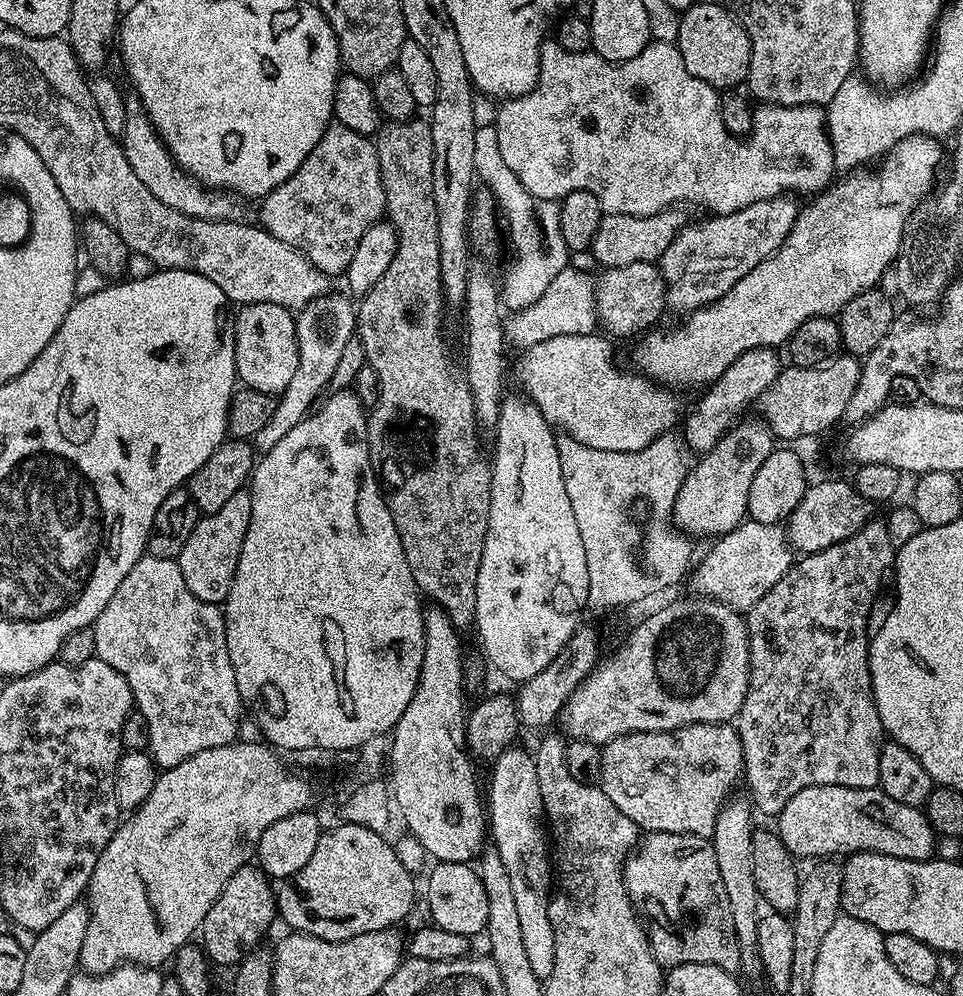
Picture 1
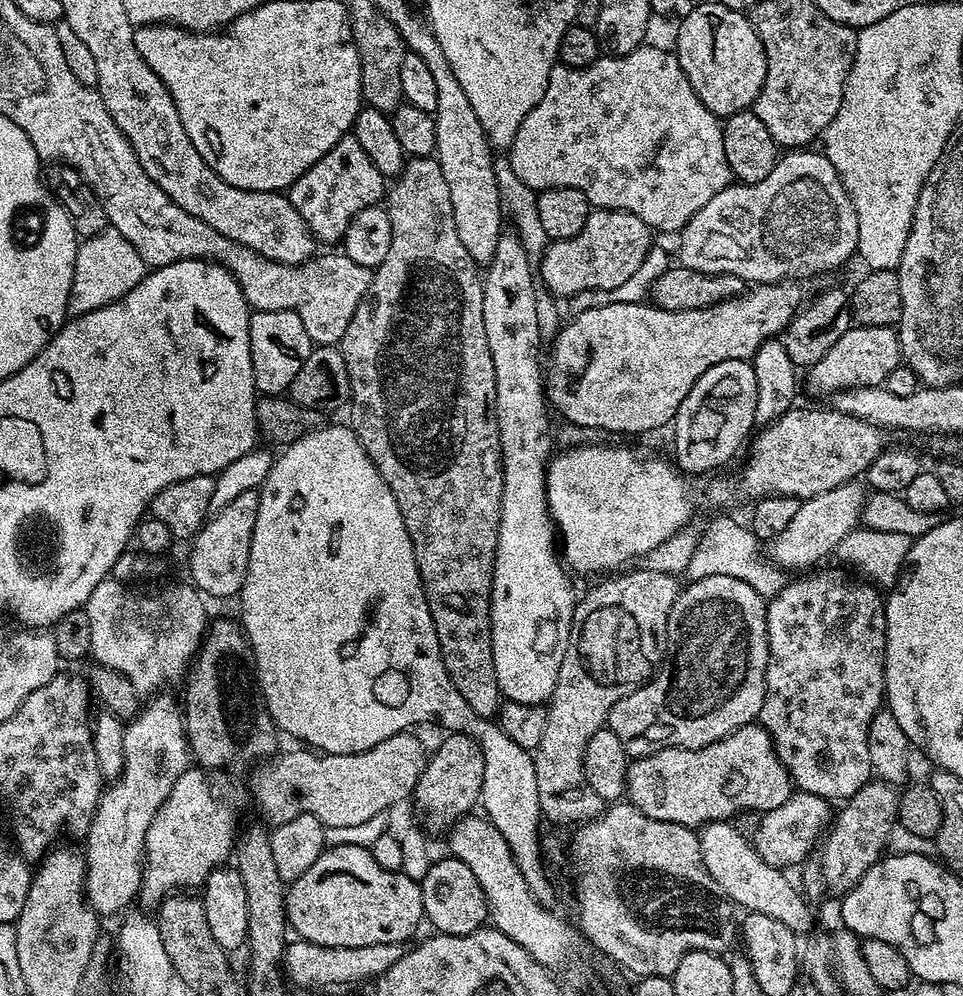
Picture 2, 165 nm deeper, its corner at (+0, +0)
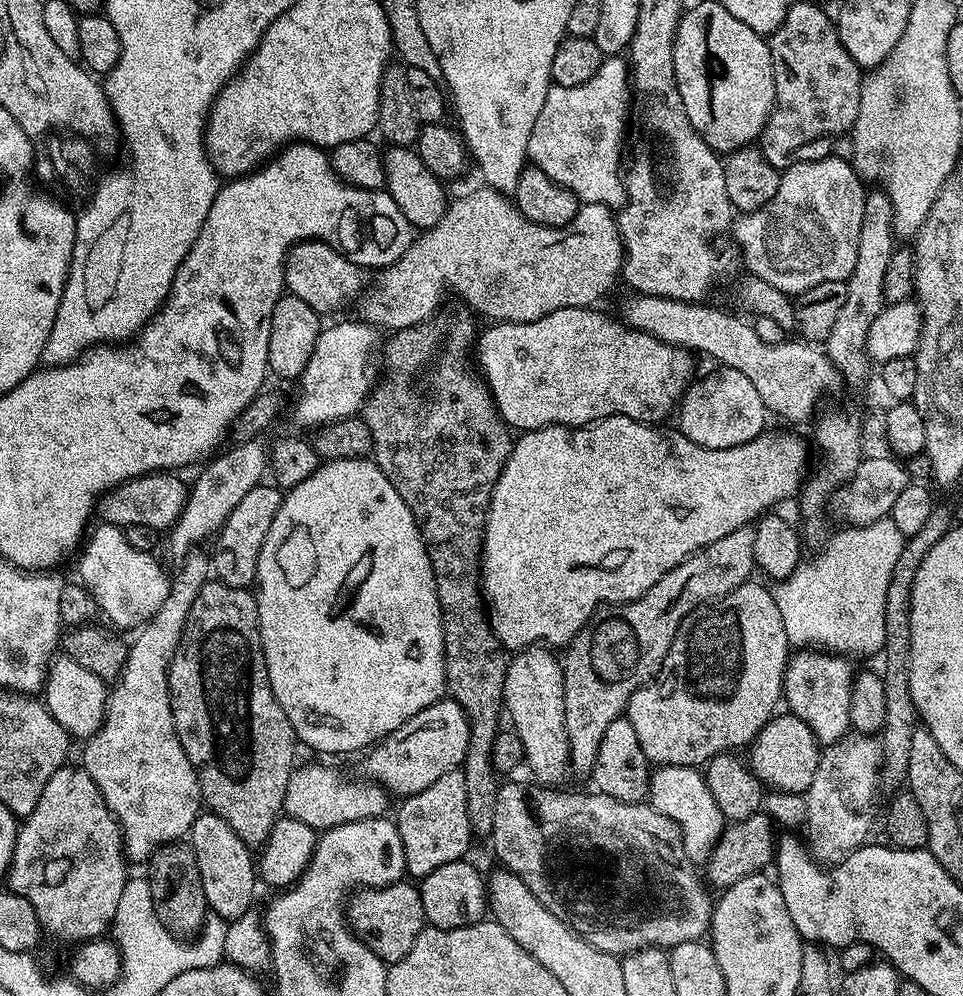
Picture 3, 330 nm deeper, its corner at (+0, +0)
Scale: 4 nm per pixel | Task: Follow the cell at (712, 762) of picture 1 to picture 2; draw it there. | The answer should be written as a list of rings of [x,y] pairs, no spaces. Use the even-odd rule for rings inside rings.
[[[753,722],[742,726],[737,732],[731,732],[726,738],[722,738],[718,742],[707,744],[701,748],[663,748],[649,756],[635,757],[628,765],[628,791],[626,796],[633,806],[638,810],[642,810],[642,814],[646,814],[650,818],[658,818],[658,822],[674,822],[693,830],[700,830],[706,824],[731,821],[739,812],[758,812],[763,814],[774,810],[778,806],[782,806],[782,802],[786,802],[786,798],[790,798],[793,791],[794,785],[792,779],[788,777],[786,766],[782,766],[782,762],[774,750],[770,734],[760,723]]]

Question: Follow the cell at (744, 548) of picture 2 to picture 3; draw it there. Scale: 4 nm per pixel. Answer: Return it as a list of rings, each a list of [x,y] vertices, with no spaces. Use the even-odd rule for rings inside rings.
[[[890,518],[841,529],[817,554],[816,560],[805,559],[794,574],[777,583],[771,589],[772,597],[778,606],[778,614],[782,614],[782,626],[786,626],[786,638],[793,649],[827,650],[849,658],[872,656],[875,652],[877,655],[883,653],[886,642],[886,592],[906,537]]]

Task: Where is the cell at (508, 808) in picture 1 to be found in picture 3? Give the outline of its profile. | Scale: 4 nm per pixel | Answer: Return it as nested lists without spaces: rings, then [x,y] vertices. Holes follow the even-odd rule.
[[[375,459],[330,460],[321,463],[310,478],[298,482],[298,486],[284,492],[284,501],[270,522],[270,530],[262,542],[262,554],[258,554],[258,574],[255,582],[260,641],[264,651],[266,670],[274,698],[278,706],[290,718],[297,741],[316,752],[356,752],[359,748],[371,749],[385,736],[398,730],[414,714],[426,710],[442,699],[446,692],[444,683],[444,619],[436,593],[436,579],[422,534],[416,525],[414,514],[406,502],[394,490],[390,478],[376,465]]]

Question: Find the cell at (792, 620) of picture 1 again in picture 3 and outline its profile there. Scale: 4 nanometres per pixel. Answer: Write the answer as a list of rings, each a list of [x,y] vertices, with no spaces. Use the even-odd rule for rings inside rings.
[[[800,650],[789,659],[784,672],[783,703],[788,703],[787,711],[802,718],[810,726],[821,745],[829,746],[844,739],[852,728],[852,685],[854,683],[853,661],[843,654],[833,654],[827,650]]]

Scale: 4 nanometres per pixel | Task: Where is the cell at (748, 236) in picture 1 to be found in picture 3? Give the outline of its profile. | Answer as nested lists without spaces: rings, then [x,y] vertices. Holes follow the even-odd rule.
[[[833,154],[823,160],[800,162],[783,169],[778,194],[761,208],[735,217],[730,236],[736,239],[748,267],[745,269],[751,275],[789,294],[810,290],[810,286],[818,286],[818,282],[847,281],[858,258],[858,234],[862,230],[866,184],[851,163],[847,159],[839,160],[838,156]]]

